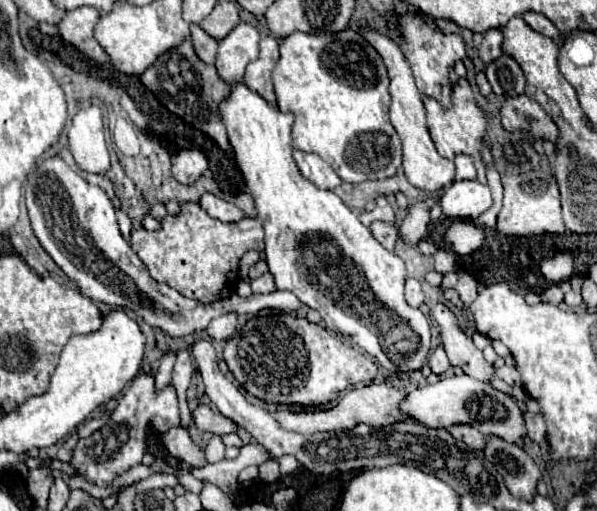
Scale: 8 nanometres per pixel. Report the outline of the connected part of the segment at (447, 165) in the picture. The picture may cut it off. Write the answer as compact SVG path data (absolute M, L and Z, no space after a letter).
M368 28L362 32L362 36L378 50L378 54L382 56L386 68L388 68L388 76L390 76L390 96L392 96L392 104L390 104L390 122L396 128L400 140L402 140L402 150L404 150L404 158L402 158L402 166L406 172L406 178L412 186L424 190L424 192L438 192L446 186L452 184L454 180L454 162L448 158L442 158L436 152L436 146L428 134L426 128L426 110L422 104L422 94L418 92L414 78L412 78L412 70L410 64L406 60L406 56L402 54L400 46L390 40L388 36L382 36L380 32Z

